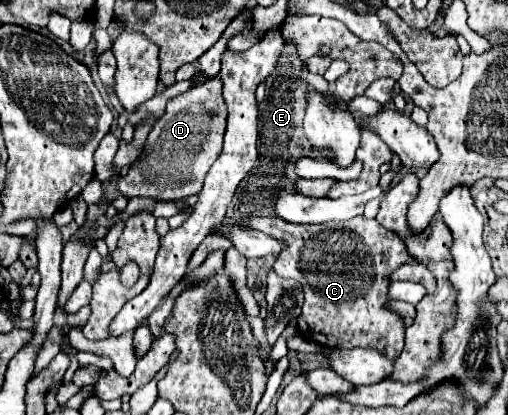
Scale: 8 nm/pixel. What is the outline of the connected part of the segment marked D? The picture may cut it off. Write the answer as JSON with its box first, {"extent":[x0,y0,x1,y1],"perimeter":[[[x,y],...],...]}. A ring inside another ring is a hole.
{"extent":[118,77,226,201],"perimeter":[[[212,77],[168,101],[166,113],[158,119],[146,139],[142,157],[138,157],[138,161],[130,165],[126,177],[120,177],[118,181],[118,189],[124,195],[166,201],[200,193],[204,177],[222,149],[226,107],[220,89],[220,77]]]}

